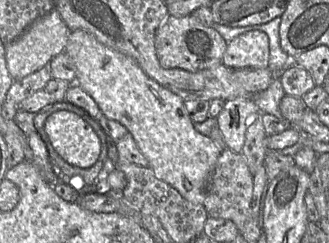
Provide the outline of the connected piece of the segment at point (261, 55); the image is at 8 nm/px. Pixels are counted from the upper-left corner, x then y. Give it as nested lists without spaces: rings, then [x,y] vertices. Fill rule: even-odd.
[[[260,30],[243,33],[229,41],[222,63],[231,69],[262,69],[268,67],[269,38]]]

